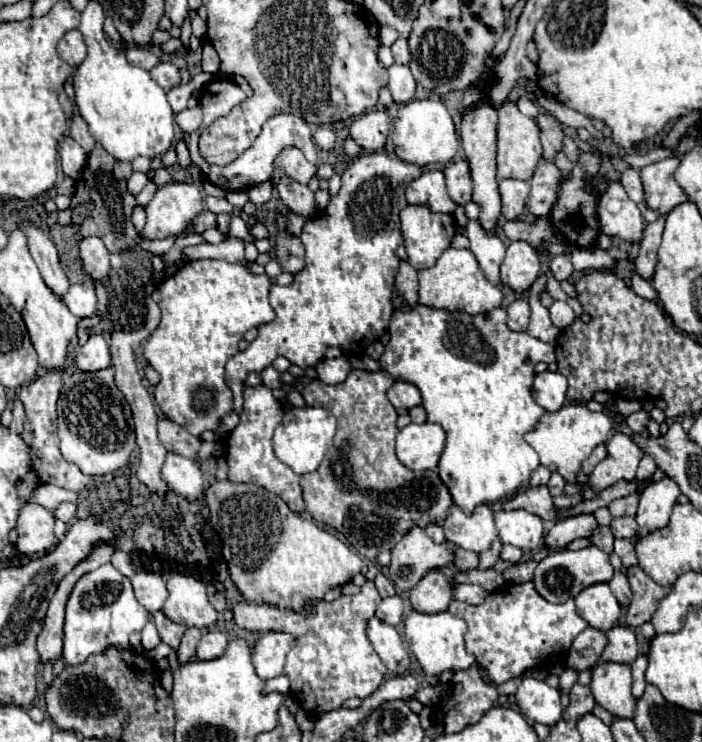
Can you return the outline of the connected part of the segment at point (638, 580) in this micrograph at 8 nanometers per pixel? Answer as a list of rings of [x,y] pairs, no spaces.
[[[640,566],[628,568],[626,576],[628,576],[632,592],[634,592],[632,604],[628,606],[628,612],[626,612],[626,624],[642,626],[644,622],[650,622],[660,600],[670,594],[670,586],[656,584]]]

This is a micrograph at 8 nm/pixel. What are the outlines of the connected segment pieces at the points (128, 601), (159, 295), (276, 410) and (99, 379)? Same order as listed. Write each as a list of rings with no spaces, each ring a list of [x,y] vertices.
[[[104,564],[88,572],[74,586],[66,604],[64,624],[64,660],[68,664],[82,664],[92,652],[104,652],[108,646],[128,648],[128,636],[140,632],[148,622],[146,608],[136,600],[130,580],[120,574],[112,564]]]
[[[196,260],[186,262],[172,278],[166,278],[162,286],[156,286],[152,292],[152,300],[162,310],[162,320],[144,346],[144,358],[162,376],[154,388],[154,400],[168,420],[180,424],[192,436],[200,438],[202,432],[216,430],[220,420],[232,412],[232,390],[226,386],[224,366],[238,352],[238,342],[246,330],[274,320],[274,310],[268,302],[268,290],[268,276],[252,276],[242,264]]]
[[[260,384],[256,388],[244,390],[244,410],[240,414],[240,424],[230,432],[226,440],[226,458],[230,464],[228,480],[252,482],[256,486],[262,486],[268,492],[276,492],[294,512],[304,512],[300,476],[294,474],[284,462],[280,462],[272,448],[272,434],[274,428],[282,422],[282,416],[284,416],[282,404],[274,398],[268,386]]]
[[[104,368],[98,372],[74,372],[64,378],[58,398],[58,438],[62,456],[76,464],[84,474],[110,474],[128,464],[128,458],[136,446],[134,422],[126,398],[114,384],[114,368]]]

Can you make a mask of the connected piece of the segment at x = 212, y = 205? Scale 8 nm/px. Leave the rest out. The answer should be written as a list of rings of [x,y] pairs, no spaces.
[[[204,196],[206,200],[206,206],[214,212],[214,214],[230,214],[234,210],[234,206],[228,202],[228,200],[218,200],[218,198],[212,198],[212,196]]]

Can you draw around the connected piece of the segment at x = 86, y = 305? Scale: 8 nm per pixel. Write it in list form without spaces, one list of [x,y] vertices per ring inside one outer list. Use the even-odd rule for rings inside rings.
[[[84,282],[84,284],[72,284],[70,290],[66,292],[66,296],[62,298],[64,304],[68,306],[68,310],[78,316],[90,316],[96,310],[96,292],[94,292],[94,284],[92,282]]]

